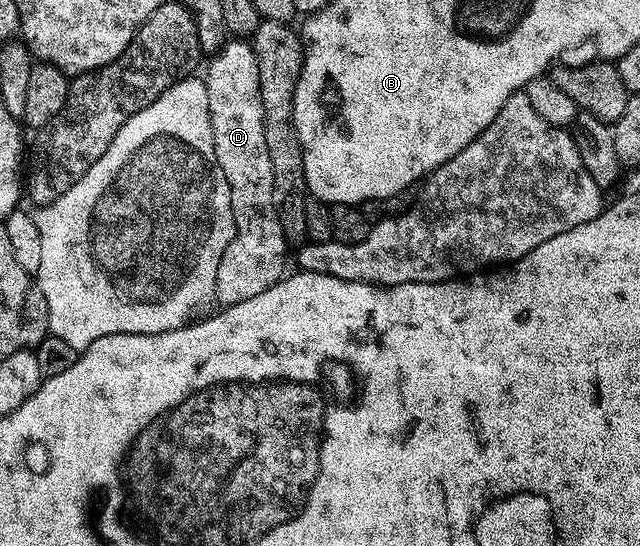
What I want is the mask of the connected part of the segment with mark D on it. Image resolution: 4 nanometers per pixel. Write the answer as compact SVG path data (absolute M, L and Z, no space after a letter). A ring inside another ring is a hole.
M229 39L208 61L209 70L203 73L203 80L209 100L213 150L231 191L231 211L235 219L233 242L223 251L217 272L216 300L227 306L260 295L286 276L287 242L275 197L273 201L271 155L267 155L259 63L253 46L245 39Z

